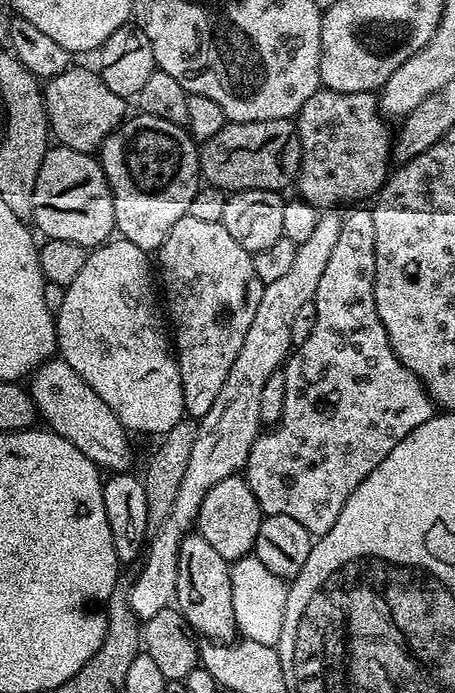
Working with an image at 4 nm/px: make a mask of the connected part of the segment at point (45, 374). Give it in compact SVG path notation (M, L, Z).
M59 358L44 361L30 377L30 391L32 401L36 403L39 419L45 420L48 423L45 425L62 438L66 438L66 442L74 442L74 446L78 446L78 450L82 450L82 454L86 454L86 458L90 458L90 462L94 462L97 468L101 470L109 468L107 471L112 474L124 474L131 469L128 468L132 464L132 444L128 441L129 429L124 427L124 423L114 414L114 410L110 410L110 406L106 406L106 402L102 402L102 398L98 398L98 394L94 394L90 386L86 386L86 382L78 374L78 370L74 370L74 366Z

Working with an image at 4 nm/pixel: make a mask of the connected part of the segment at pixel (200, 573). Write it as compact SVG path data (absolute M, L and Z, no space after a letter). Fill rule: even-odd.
M199 534L185 536L178 554L178 586L174 604L180 609L193 633L218 644L235 641L238 636L234 618L234 594L230 590L231 573L229 560L222 558L222 554L218 554L218 550L214 550L206 538Z

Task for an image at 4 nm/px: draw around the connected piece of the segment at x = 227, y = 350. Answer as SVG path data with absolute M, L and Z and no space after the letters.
M189 215L182 217L174 222L174 230L170 230L166 242L158 250L159 256L158 276L162 281L166 312L174 329L184 410L189 417L199 418L208 413L210 406L214 406L214 398L218 398L222 382L226 382L226 374L230 374L230 366L234 366L234 358L238 358L238 350L242 350L246 330L250 330L250 322L254 322L254 310L258 310L265 284L260 281L258 274L254 274L253 253L242 250L242 246L230 238L221 223L201 222L199 218Z

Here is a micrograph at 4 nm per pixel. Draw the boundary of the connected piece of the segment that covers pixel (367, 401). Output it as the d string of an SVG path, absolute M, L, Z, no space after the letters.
M356 206L349 212L352 213L349 216L345 215L342 219L342 230L338 232L338 242L335 244L333 252L330 253L326 271L322 273L322 278L318 282L314 301L316 306L314 330L310 330L310 338L306 338L306 342L295 345L294 351L283 365L286 402L282 406L280 419L269 427L272 428L269 432L267 429L261 431L257 436L248 455L248 462L242 469L242 475L247 480L250 490L254 490L254 498L264 516L286 514L286 518L294 518L296 521L302 522L302 526L306 526L306 530L314 538L324 536L330 530L330 526L334 526L334 522L338 522L338 514L342 514L342 506L346 506L346 498L350 498L350 494L354 494L354 490L358 490L360 483L376 469L378 462L382 462L382 458L386 458L386 454L390 454L390 450L394 450L394 446L398 446L398 442L402 442L402 438L406 438L406 434L418 430L418 426L422 426L422 422L426 422L434 414L434 401L428 395L428 391L424 389L424 383L394 354L394 350L390 346L390 338L386 334L386 326L382 326L382 318L378 318L378 306L374 302L376 231L374 230L371 207Z

